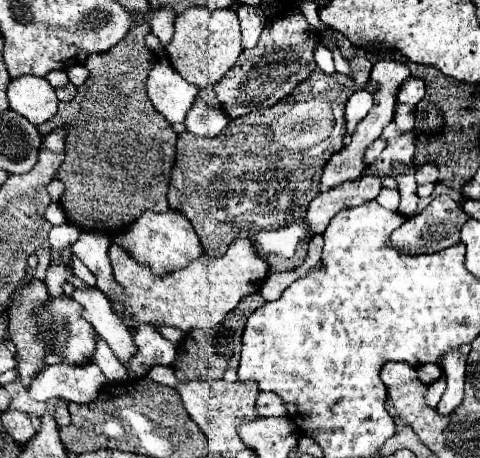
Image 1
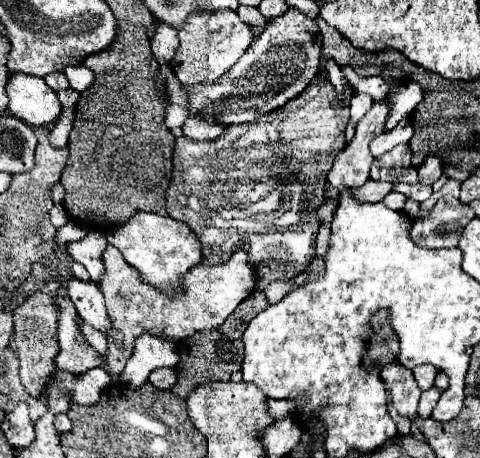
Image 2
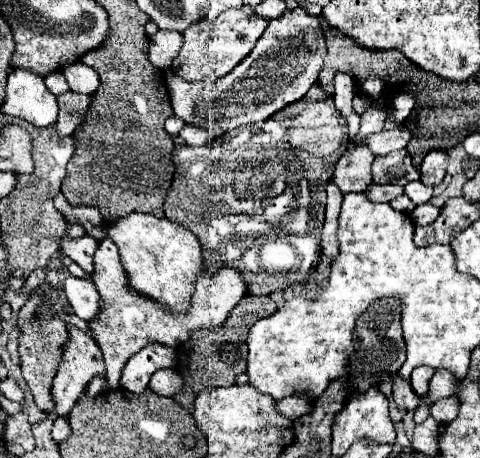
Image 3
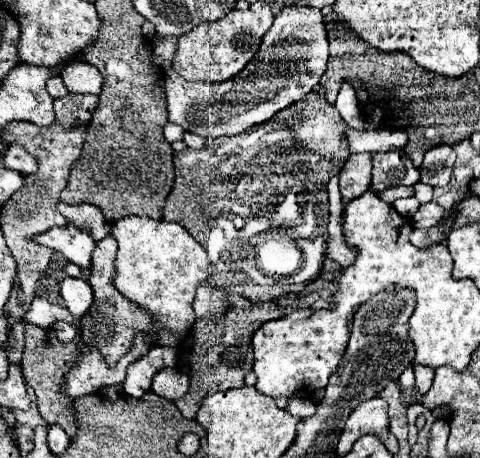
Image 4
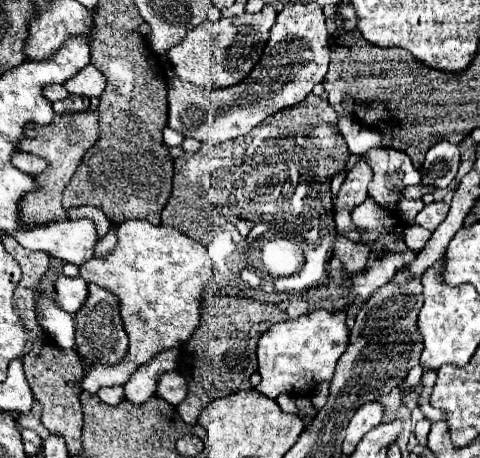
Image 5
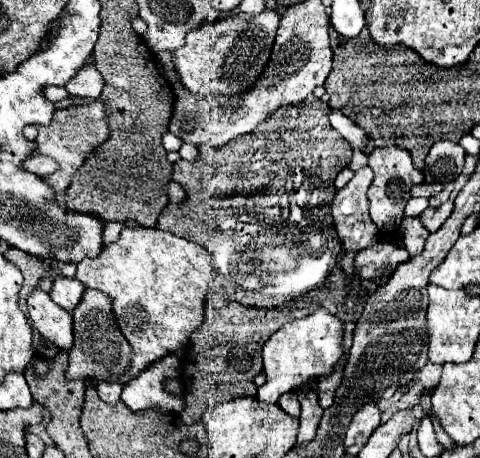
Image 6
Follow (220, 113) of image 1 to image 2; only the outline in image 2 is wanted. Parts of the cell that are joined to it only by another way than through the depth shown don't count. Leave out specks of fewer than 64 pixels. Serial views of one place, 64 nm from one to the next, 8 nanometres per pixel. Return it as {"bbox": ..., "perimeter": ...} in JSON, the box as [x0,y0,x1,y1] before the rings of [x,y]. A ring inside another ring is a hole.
{"bbox":[182,114,224,142],"perimeter":[[[198,114],[188,116],[186,122],[184,122],[184,126],[182,126],[184,136],[188,136],[192,140],[200,140],[200,142],[214,140],[222,132],[222,128],[224,126],[220,126],[218,122],[204,122],[204,118],[198,116]]]}

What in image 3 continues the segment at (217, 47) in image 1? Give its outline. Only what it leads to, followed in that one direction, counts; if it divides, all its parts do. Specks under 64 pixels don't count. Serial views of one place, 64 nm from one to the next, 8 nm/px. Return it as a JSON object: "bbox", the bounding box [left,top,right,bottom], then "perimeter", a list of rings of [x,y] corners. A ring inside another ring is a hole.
{"bbox":[172,10,268,82],"perimeter":[[[226,10],[216,20],[202,18],[182,32],[184,44],[180,48],[180,54],[172,62],[172,70],[176,76],[180,76],[186,82],[220,78],[228,74],[254,48],[256,40],[262,36],[266,26],[268,26],[268,18],[258,14],[248,16],[242,10]]]}

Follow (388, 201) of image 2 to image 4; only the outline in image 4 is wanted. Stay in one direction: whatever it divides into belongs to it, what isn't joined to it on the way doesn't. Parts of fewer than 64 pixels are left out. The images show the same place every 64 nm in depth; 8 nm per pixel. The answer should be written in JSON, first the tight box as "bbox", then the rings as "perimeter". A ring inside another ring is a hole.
{"bbox":[392,198,420,218],"perimeter":[[[400,198],[400,200],[396,200],[392,206],[394,206],[394,210],[396,210],[398,214],[402,214],[404,218],[410,218],[410,216],[420,208],[420,202],[418,202],[416,198]]]}

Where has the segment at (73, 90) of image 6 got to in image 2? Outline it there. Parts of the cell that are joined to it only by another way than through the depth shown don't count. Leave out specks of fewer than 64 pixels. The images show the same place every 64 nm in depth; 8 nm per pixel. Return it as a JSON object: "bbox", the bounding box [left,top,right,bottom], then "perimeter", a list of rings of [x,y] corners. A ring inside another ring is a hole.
{"bbox":[64,64,94,92],"perimeter":[[[80,64],[80,66],[70,66],[70,68],[66,68],[64,74],[66,74],[70,86],[72,86],[74,90],[78,90],[78,92],[84,92],[84,90],[94,82],[94,74],[92,74],[86,66],[82,66],[82,64]]]}

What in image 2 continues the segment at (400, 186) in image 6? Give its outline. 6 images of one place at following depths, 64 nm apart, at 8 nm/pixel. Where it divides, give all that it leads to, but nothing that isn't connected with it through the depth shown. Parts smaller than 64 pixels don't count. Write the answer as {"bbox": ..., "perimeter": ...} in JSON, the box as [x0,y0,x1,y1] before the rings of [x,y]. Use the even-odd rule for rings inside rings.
{"bbox":[370,144,418,184],"perimeter":[[[400,144],[392,150],[388,150],[386,154],[382,154],[380,158],[376,158],[372,162],[370,168],[370,178],[372,180],[386,180],[386,182],[406,182],[406,184],[416,184],[418,176],[416,176],[416,168],[410,162],[410,146],[408,144]]]}

